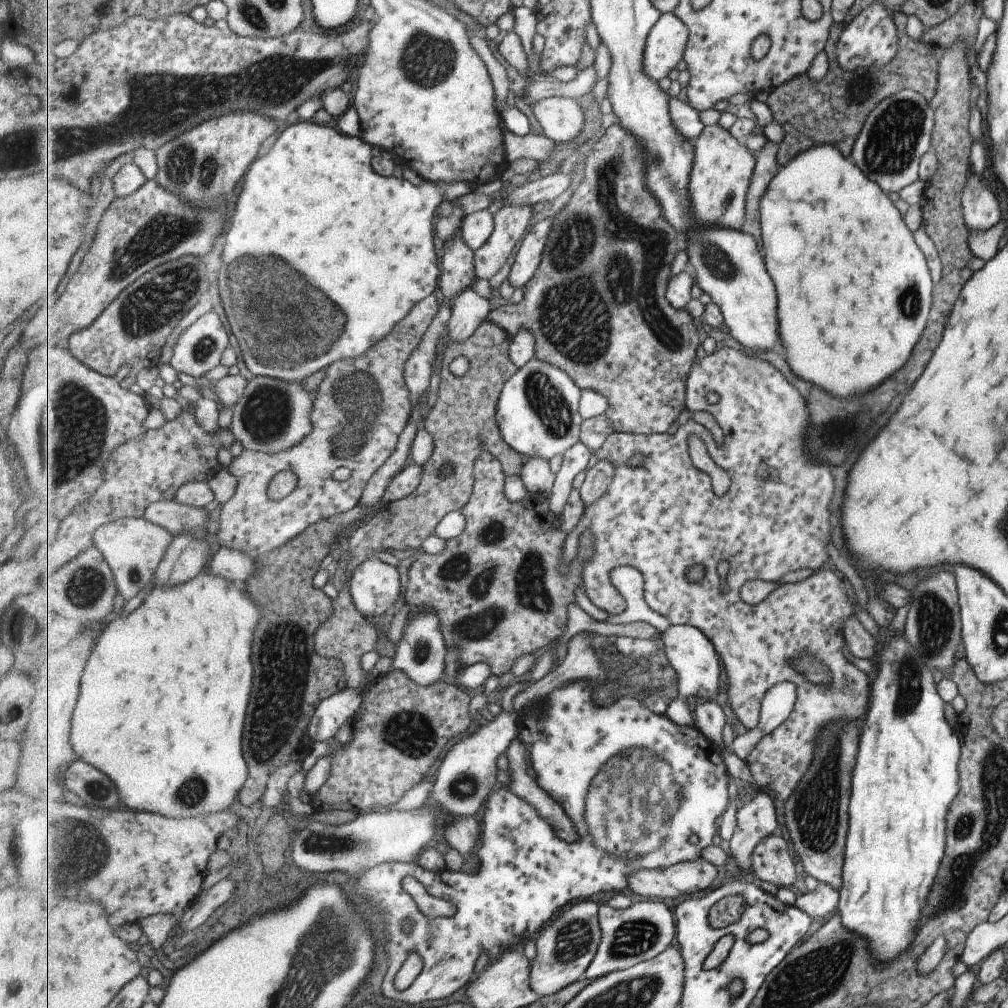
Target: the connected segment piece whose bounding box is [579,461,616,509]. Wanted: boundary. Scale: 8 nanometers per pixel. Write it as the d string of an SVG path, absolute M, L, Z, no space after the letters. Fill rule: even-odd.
M610 461L597 462L586 471L586 477L579 489L584 509L606 493L615 473L615 467Z

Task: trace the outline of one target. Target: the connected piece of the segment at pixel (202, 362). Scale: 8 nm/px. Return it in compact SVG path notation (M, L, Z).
M212 310L207 311L207 314L202 314L190 327L182 332L178 343L175 345L170 365L175 371L184 372L195 379L205 377L208 372L221 364L221 356L230 347L229 342L231 342L229 332L223 326L219 314Z

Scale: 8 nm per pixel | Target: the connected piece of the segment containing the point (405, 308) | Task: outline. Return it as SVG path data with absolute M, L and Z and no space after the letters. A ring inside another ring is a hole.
M299 120L298 122L293 122L290 124L277 138L274 142L274 145L270 148L265 155L257 158L256 161L253 161L253 164L249 167L247 174L244 176L244 183L239 186L239 190L237 192L237 203L235 214L232 216L232 220L230 222L230 227L226 232L226 242L224 244L224 249L222 250L222 264L221 268L225 266L225 270L221 270L221 282L225 282L225 286L223 286L223 296L225 296L225 310L227 310L228 320L231 320L230 326L235 336L238 340L241 340L241 344L239 346L242 348L242 356L246 366L249 368L250 372L257 375L263 375L268 377L275 377L278 379L283 379L284 381L295 381L303 383L305 378L309 378L311 374L315 374L317 370L321 370L321 368L329 368L333 366L334 362L339 362L343 359L354 359L355 357L359 357L360 354L367 353L369 349L372 348L373 345L376 345L379 341L384 340L385 337L388 336L389 333L395 329L397 324L400 324L401 321L404 320L405 317L408 316L409 313L412 312L413 308L417 306L424 298L427 298L431 295L431 292L435 292L435 288L437 288L437 284L439 284L439 274L442 274L442 270L439 270L439 258L437 258L437 249L435 248L435 231L433 230L433 216L435 216L435 212L439 212L439 204L443 202L443 200L447 199L448 196L455 198L458 196L463 196L463 194L469 194L469 192L476 192L480 189L479 184L472 182L460 182L453 183L452 185L448 185L443 188L439 188L437 184L432 183L431 181L421 182L419 186L415 186L415 184L411 184L409 180L405 180L405 178L396 178L395 176L383 176L378 172L375 172L371 161L373 160L373 152L371 152L371 145L366 143L362 137L352 137L349 135L343 135L341 132L337 132L335 128L330 128L329 126L322 124L315 124L312 120Z

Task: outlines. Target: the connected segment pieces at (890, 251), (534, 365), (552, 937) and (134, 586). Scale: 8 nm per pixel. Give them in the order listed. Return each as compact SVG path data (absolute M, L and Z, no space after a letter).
M817 145L798 154L786 167L780 167L777 176L771 181L767 194L763 197L760 206L763 224L764 259L769 266L769 272L773 274L773 280L777 282L777 292L781 294L781 336L785 338L785 358L791 366L791 370L803 378L805 382L811 382L815 386L821 386L821 390L829 390L835 398L851 398L857 394L863 394L877 384L881 384L887 376L897 372L909 358L915 342L919 340L923 326L927 322L929 304L931 304L931 288L934 286L929 278L925 258L915 246L912 232L905 227L897 208L887 200L887 196L871 184L863 174L860 167L840 153L832 146Z
M533 357L508 380L500 394L496 419L502 437L525 459L543 457L551 460L564 455L580 442L584 424L580 413L583 391L567 372Z
M587 899L575 904L571 904L561 915L538 936L536 946L536 956L531 962L531 984L533 990L537 991L540 996L554 995L561 992L564 988L575 984L584 978L583 975L588 972L588 968L592 965L593 959L596 957L602 941L602 926L600 925L600 904L587 901Z
M137 517L107 522L93 534L94 547L99 548L105 556L124 601L135 598L156 576L156 570L167 556L174 537L166 528Z

